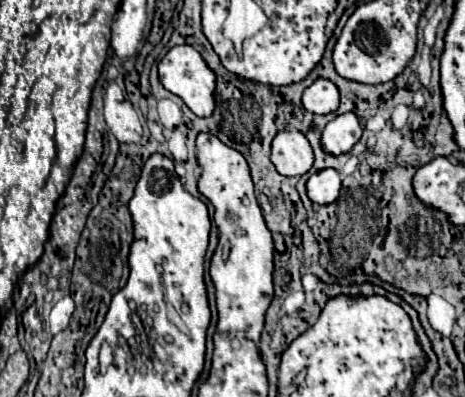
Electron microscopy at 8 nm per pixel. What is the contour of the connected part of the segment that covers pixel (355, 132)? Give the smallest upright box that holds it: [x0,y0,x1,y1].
[321,112,363,156]

